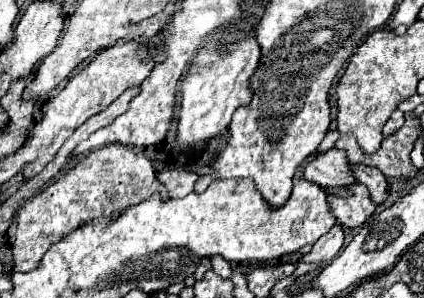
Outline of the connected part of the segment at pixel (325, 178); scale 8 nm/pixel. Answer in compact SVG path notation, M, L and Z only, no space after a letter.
M329 149L323 155L317 155L315 161L305 165L305 179L317 183L321 189L343 187L343 195L349 195L351 185L355 185L355 177L351 171L351 163L347 161L345 151Z

